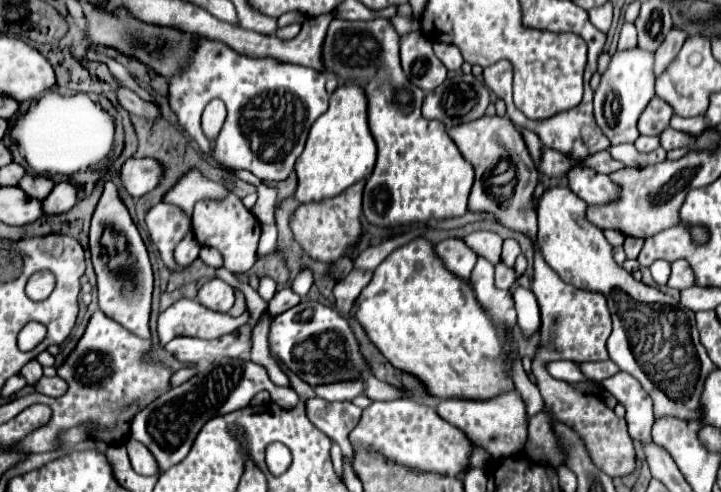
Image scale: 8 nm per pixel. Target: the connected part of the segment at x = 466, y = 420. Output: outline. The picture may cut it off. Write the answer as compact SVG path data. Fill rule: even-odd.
M513 390L509 394L501 394L491 400L483 400L483 402L457 400L457 398L441 400L437 404L437 414L443 420L447 420L449 424L463 430L467 434L467 438L475 446L485 450L493 460L519 452L527 440L527 412L525 412L523 398L519 396L517 390Z

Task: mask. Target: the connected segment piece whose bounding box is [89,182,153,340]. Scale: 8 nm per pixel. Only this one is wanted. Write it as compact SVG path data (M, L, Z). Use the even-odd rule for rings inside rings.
M105 182L103 186L103 194L97 202L93 220L91 220L91 232L89 232L89 250L91 250L91 262L97 274L97 290L99 290L99 308L113 318L115 322L119 322L123 328L127 328L129 332L133 332L139 338L149 340L151 338L151 330L149 330L149 314L151 314L151 296L153 296L153 270L151 270L151 262L147 256L147 248L137 232L135 226L131 226L133 222L127 222L121 226L119 234L127 236L127 246L125 252L129 256L131 262L135 262L131 266L131 270L117 274L113 272L101 258L99 250L101 250L101 236L103 236L103 214L127 214L129 220L129 212L125 208L125 204L121 202L119 194L117 194L117 186L113 182Z

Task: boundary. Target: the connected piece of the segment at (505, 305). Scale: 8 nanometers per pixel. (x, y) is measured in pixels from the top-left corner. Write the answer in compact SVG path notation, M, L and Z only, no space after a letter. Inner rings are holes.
M479 258L475 270L471 274L471 286L479 300L479 304L487 310L487 314L499 324L513 326L515 324L515 306L509 290L497 290L493 284L493 264L485 258Z

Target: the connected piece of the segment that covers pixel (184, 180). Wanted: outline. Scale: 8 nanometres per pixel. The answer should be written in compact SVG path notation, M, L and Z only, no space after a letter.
M191 168L163 196L163 202L181 208L191 218L195 202L207 200L207 198L221 198L221 196L227 196L227 194L229 194L229 190L223 184L215 184L213 180L205 178L197 168Z

